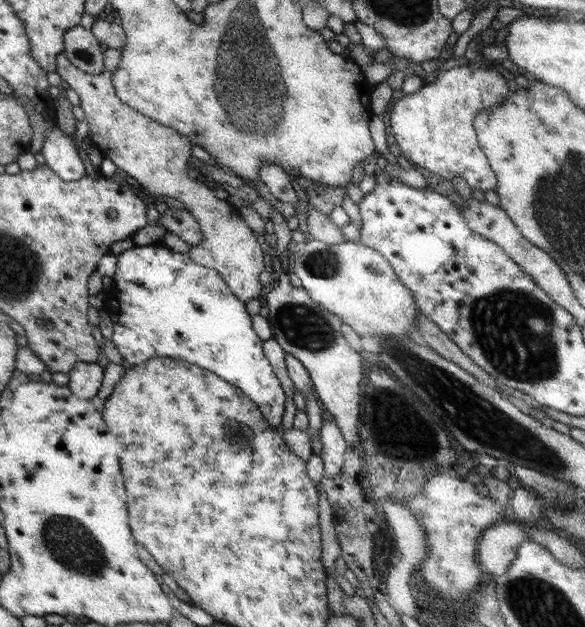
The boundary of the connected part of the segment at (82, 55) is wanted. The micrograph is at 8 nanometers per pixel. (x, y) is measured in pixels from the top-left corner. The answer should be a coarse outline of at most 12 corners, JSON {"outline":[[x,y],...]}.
{"outline":[[68,29],[64,54],[80,71],[105,70],[104,51],[91,30]]}

